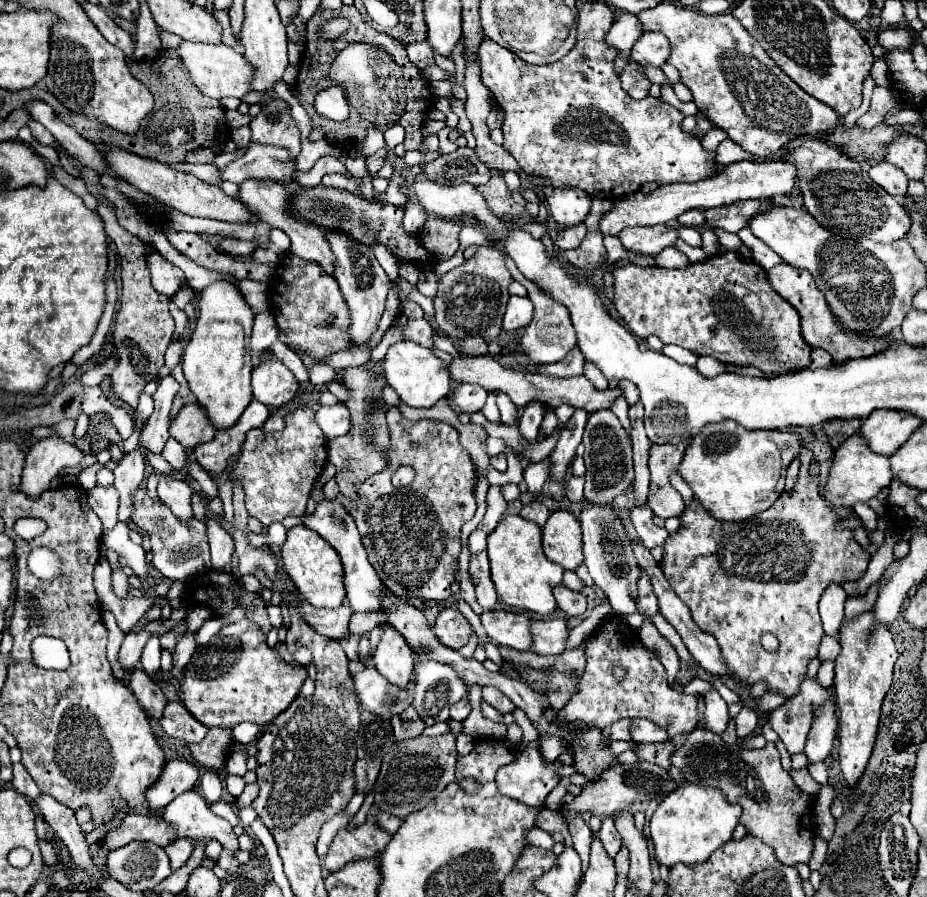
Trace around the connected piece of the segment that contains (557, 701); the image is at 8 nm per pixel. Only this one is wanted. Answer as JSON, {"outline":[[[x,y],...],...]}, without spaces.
{"outline":[[[583,643],[577,647],[577,649],[571,649],[571,651],[563,651],[561,655],[551,655],[551,657],[541,657],[533,651],[515,651],[515,649],[507,649],[503,645],[497,645],[501,657],[507,661],[507,663],[513,663],[513,667],[521,673],[521,677],[529,683],[529,685],[545,685],[547,687],[547,697],[549,697],[549,703],[551,703],[551,709],[553,711],[561,711],[573,695],[577,695],[579,691],[579,679],[583,675],[583,669],[585,669],[585,657],[583,657]]]}

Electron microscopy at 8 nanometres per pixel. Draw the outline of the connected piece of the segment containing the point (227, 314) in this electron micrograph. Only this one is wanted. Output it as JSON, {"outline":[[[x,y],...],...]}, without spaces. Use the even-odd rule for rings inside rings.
{"outline":[[[215,281],[199,293],[197,327],[183,351],[183,371],[197,403],[207,409],[217,429],[231,427],[251,403],[251,329],[253,309],[247,305],[237,283]]]}

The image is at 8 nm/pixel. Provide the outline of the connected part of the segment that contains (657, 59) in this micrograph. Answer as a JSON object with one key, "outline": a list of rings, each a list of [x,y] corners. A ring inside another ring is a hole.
{"outline":[[[643,33],[631,51],[631,59],[641,65],[661,67],[669,57],[669,41],[661,33]]]}

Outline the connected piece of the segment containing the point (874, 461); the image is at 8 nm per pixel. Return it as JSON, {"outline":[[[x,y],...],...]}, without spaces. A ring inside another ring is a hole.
{"outline":[[[857,433],[851,435],[839,449],[835,451],[827,483],[823,489],[823,499],[831,507],[853,507],[859,501],[869,501],[879,493],[879,489],[887,487],[893,479],[893,473],[889,469],[889,457],[875,455],[867,443],[863,443],[863,437]]]}

